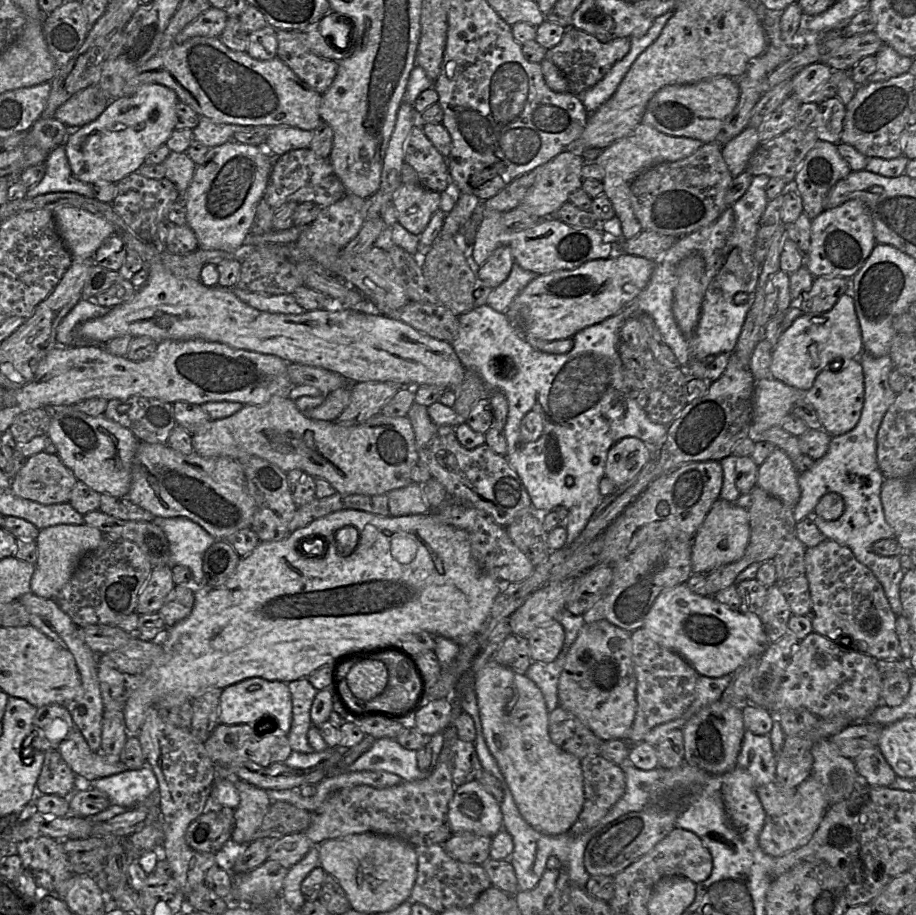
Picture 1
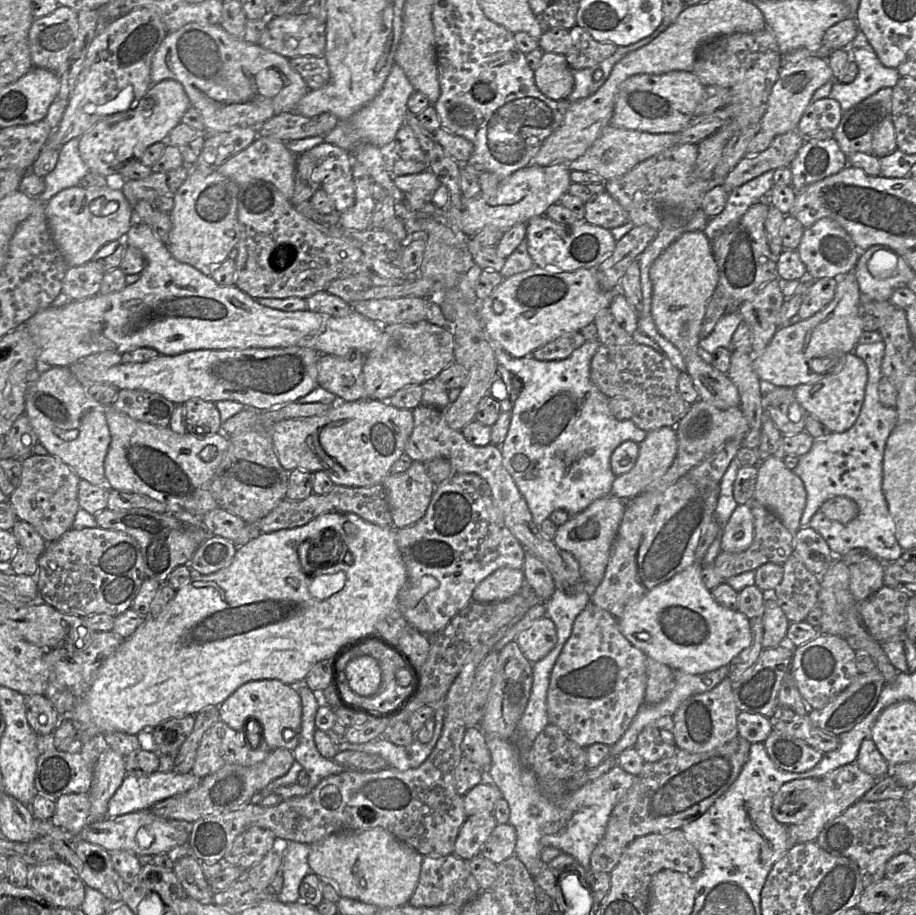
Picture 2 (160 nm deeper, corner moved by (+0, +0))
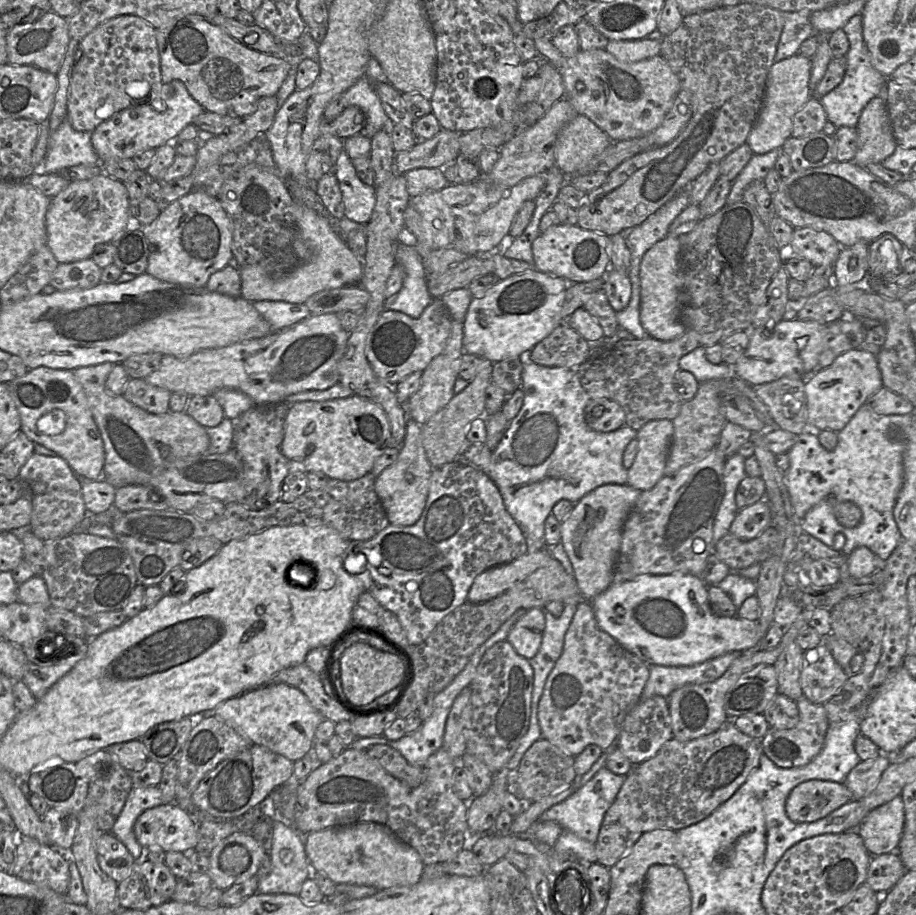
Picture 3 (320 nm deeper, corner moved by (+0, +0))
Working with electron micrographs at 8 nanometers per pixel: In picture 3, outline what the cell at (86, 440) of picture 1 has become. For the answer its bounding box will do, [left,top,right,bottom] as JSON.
[7,367,104,481]

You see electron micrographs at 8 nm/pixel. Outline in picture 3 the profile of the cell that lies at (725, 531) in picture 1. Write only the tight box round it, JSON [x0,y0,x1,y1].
[729,500,772,541]

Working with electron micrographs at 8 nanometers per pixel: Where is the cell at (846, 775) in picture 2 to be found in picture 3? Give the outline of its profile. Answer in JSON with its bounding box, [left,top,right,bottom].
[843,753,890,800]

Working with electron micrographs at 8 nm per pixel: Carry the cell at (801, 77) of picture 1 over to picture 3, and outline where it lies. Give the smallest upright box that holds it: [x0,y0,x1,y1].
[746,55,812,154]

